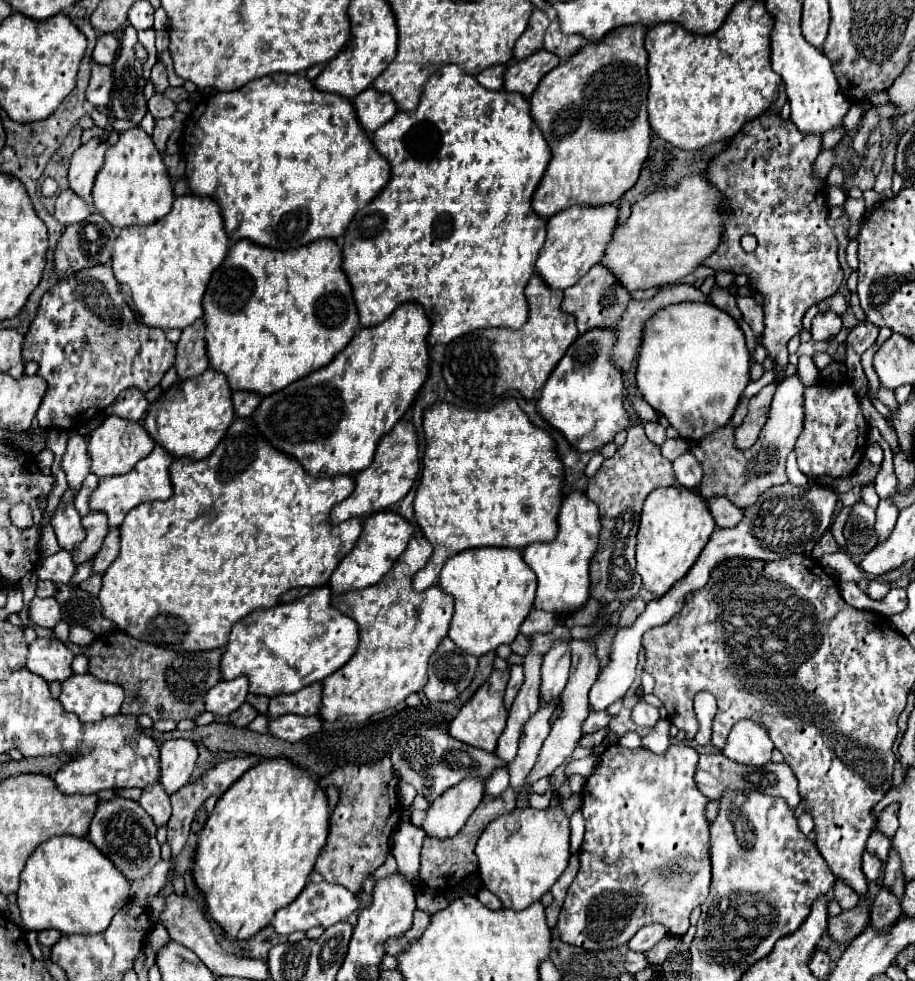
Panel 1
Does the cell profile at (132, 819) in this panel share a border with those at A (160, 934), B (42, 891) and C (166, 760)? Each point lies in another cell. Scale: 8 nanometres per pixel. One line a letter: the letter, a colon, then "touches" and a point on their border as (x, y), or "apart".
A: apart
B: touches (108, 860)
C: apart

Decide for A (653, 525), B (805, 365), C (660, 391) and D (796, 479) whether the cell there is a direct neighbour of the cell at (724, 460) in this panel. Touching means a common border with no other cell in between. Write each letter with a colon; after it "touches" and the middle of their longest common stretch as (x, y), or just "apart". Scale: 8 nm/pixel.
A: touches (701, 497)
B: touches (800, 380)
C: touches (711, 433)
D: touches (785, 466)

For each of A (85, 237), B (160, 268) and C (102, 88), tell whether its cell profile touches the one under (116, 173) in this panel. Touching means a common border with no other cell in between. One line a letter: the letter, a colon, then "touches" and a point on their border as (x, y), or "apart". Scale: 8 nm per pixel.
A: touches (107, 220)
B: touches (150, 222)
C: apart

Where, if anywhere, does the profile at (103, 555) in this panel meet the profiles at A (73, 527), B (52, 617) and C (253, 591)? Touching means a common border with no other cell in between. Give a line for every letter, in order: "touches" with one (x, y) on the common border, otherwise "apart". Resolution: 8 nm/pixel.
A: apart
B: apart
C: touches (118, 552)

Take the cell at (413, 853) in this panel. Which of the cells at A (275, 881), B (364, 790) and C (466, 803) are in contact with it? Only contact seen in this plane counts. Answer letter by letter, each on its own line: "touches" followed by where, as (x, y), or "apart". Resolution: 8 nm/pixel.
A: apart
B: touches (392, 835)
C: touches (423, 830)

